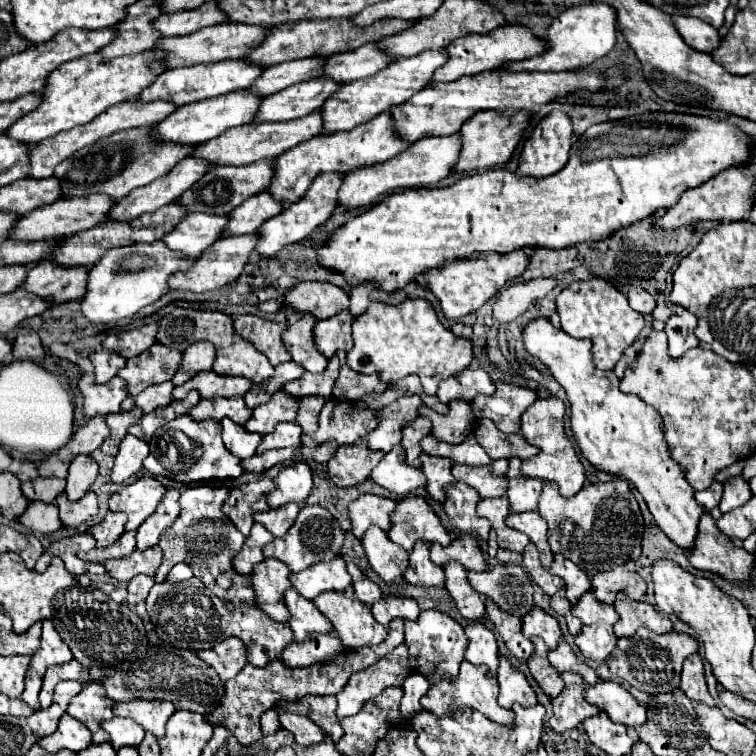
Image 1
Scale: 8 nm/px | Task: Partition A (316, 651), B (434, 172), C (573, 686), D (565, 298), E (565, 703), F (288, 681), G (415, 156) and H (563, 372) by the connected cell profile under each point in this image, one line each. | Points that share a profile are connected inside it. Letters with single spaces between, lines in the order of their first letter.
A
B G
C E
D
F
H

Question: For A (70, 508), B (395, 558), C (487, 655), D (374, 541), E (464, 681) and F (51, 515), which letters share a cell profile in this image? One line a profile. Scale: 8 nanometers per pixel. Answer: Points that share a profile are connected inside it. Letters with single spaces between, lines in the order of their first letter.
A
B D
C
E
F

